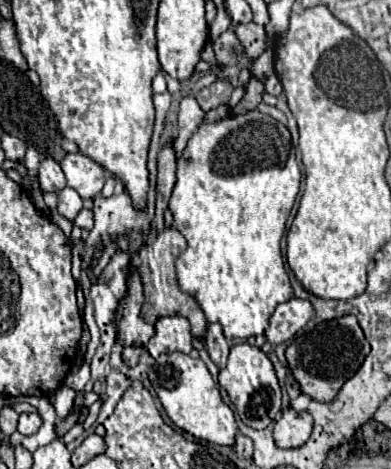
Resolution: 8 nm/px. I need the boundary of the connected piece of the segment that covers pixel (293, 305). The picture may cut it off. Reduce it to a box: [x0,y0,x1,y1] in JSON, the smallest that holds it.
[266,299,314,345]

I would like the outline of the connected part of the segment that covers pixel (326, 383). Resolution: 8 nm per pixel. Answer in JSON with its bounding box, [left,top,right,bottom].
[286,315,370,401]

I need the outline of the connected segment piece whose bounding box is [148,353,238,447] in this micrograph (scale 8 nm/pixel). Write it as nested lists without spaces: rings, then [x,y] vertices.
[[[172,353],[166,357],[166,365],[154,365],[148,377],[164,405],[164,411],[174,421],[174,425],[178,425],[180,429],[198,439],[206,439],[216,445],[230,445],[230,447],[234,445],[234,437],[238,431],[234,413],[222,401],[218,385],[214,383],[202,359],[184,353]]]

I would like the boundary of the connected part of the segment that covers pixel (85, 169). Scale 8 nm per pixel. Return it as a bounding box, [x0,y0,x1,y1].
[60,151,104,199]

